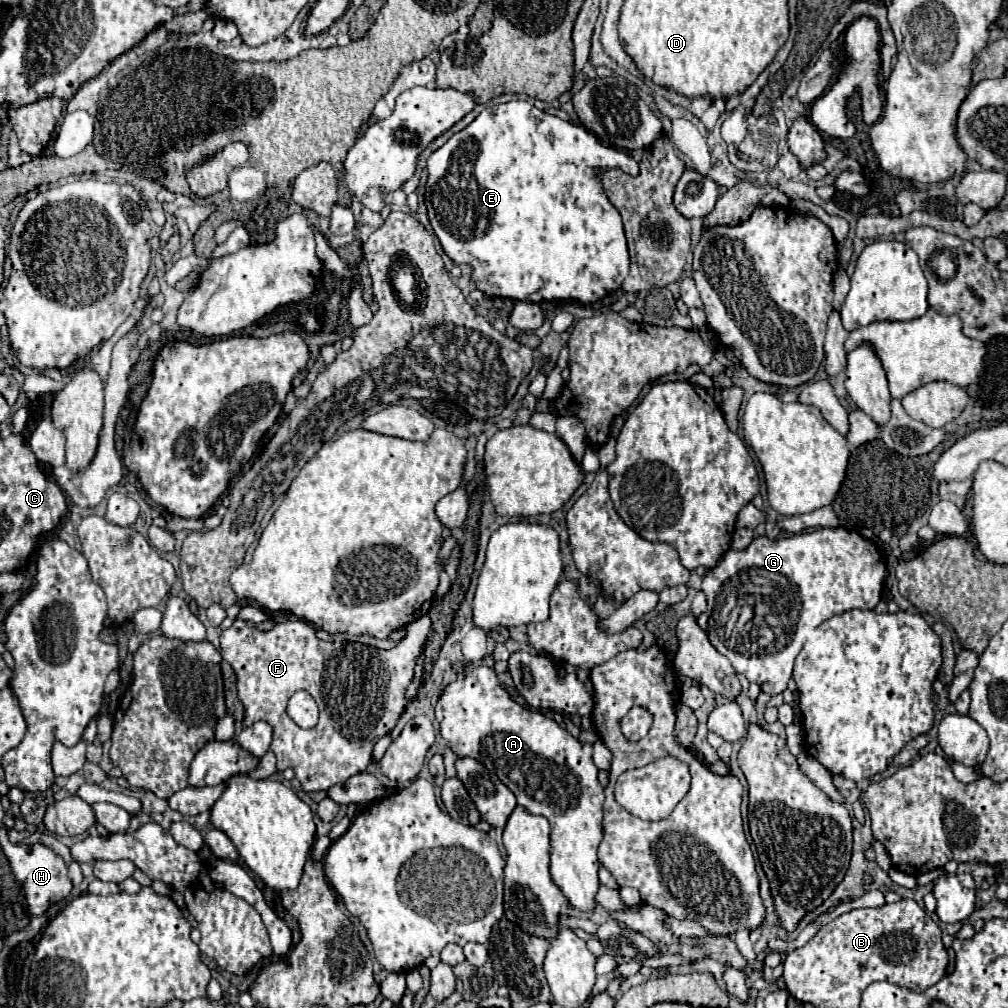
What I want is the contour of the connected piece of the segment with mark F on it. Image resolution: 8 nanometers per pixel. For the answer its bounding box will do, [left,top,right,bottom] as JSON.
[221,615,431,791]

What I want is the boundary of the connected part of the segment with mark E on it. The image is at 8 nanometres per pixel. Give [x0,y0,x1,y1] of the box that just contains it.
[425,99,639,303]

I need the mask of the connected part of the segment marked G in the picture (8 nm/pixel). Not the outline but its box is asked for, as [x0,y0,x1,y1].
[697,527,887,695]

